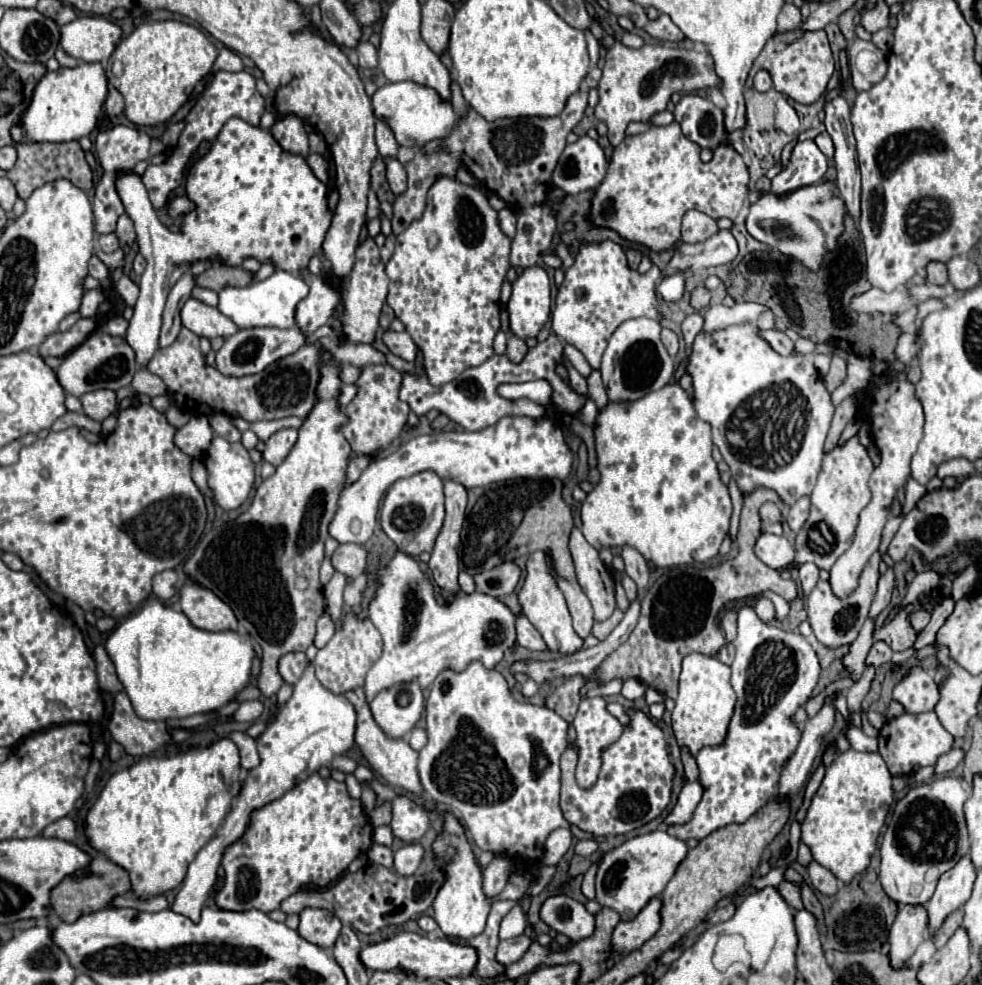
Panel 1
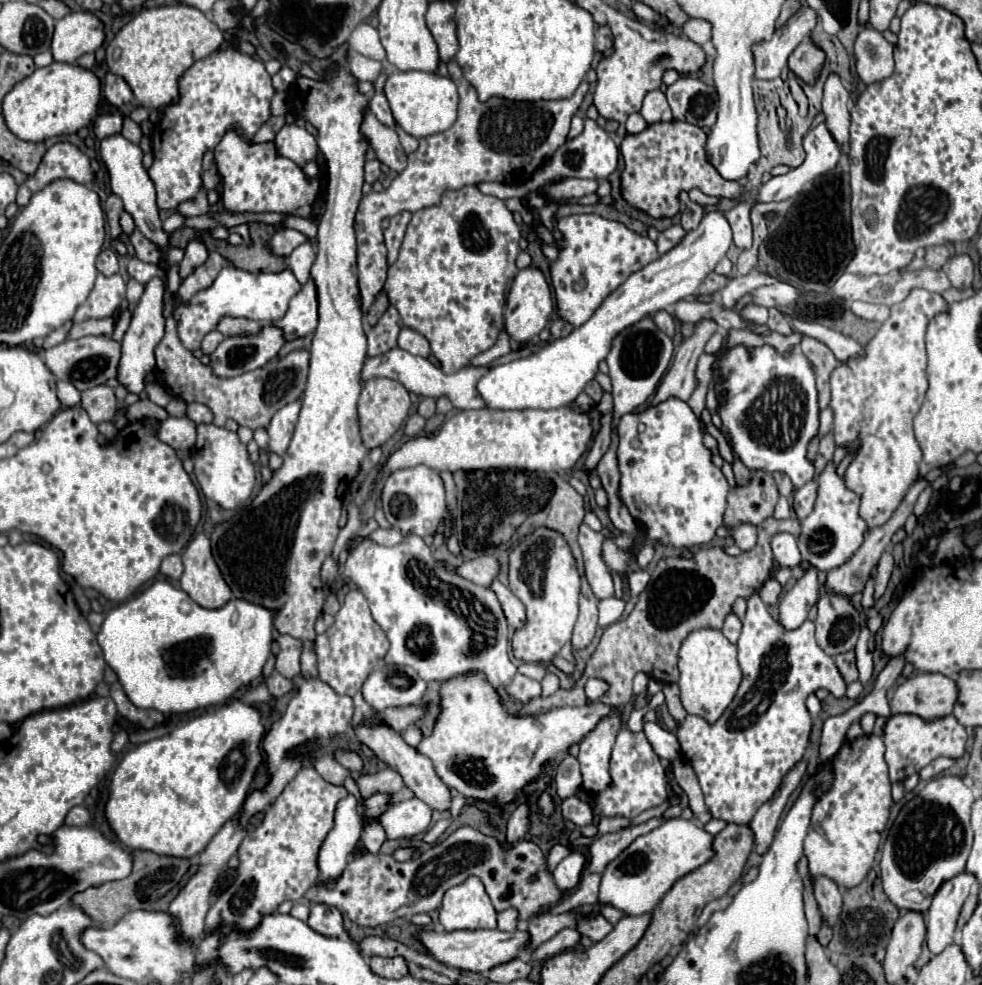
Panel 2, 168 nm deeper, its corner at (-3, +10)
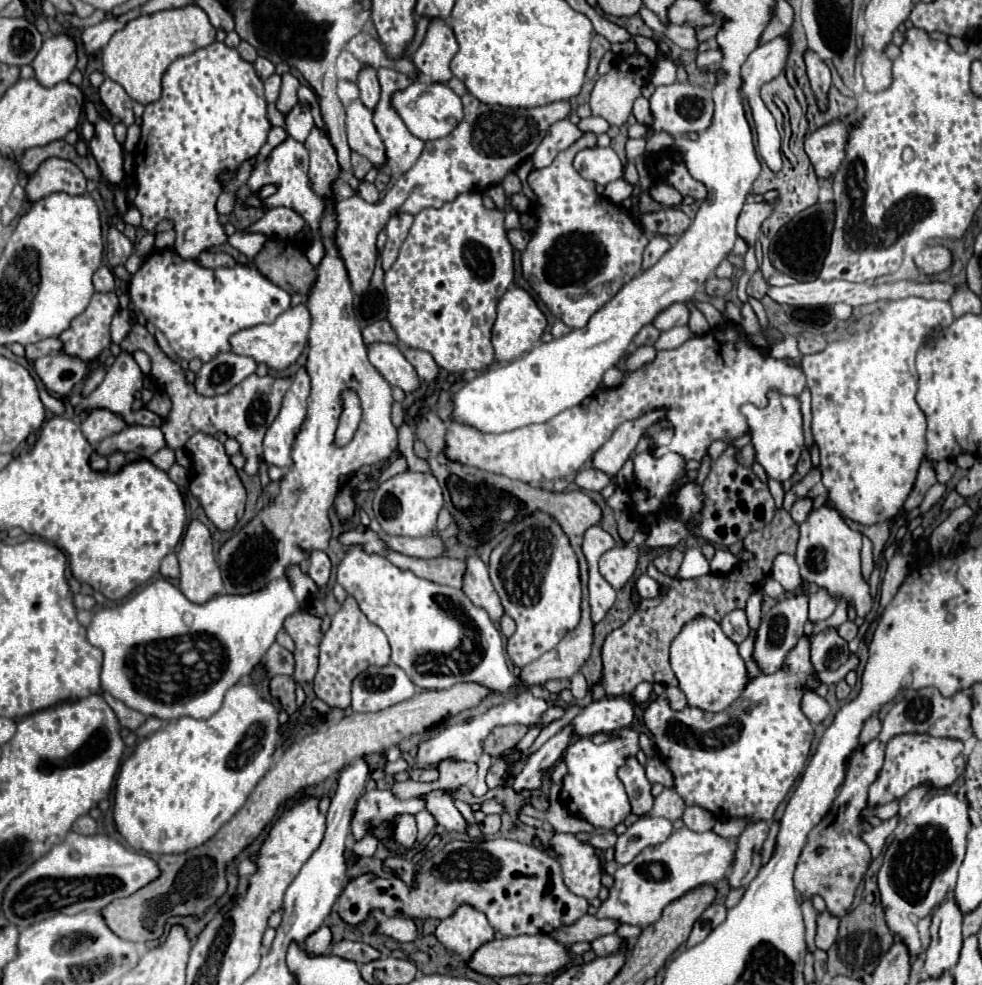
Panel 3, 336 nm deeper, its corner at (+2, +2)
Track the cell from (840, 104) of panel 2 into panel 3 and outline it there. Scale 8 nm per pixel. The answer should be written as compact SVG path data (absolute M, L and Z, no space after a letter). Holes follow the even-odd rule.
M806 49L804 63L806 63L806 73L808 73L808 79L810 79L812 91L814 91L816 99L818 99L818 105L820 105L820 109L826 109L826 93L828 93L828 89L832 85L830 69L818 57L818 53L812 51L812 49Z

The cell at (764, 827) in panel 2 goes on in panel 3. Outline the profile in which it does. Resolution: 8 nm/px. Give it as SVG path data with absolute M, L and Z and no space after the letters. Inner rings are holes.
M754 821L754 823L748 823L746 831L738 837L736 861L732 867L732 875L728 877L730 889L748 887L750 881L760 871L760 853L762 853L762 843L766 835L768 835L768 823Z

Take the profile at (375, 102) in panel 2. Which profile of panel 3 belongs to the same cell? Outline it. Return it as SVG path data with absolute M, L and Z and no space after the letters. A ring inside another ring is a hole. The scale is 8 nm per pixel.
M364 65L362 71L358 73L356 83L358 83L358 89L360 89L360 101L368 109L374 109L376 101L380 99L380 83L376 79L376 69Z

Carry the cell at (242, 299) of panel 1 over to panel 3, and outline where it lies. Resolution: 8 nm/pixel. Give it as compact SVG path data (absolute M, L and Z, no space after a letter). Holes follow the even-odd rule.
M162 249L148 255L142 267L134 273L130 283L130 311L138 316L138 322L145 326L150 321L162 331L180 359L200 359L202 363L212 361L218 353L230 351L230 337L236 331L260 325L260 323L274 323L280 313L290 307L290 295L268 281L254 265L250 263L236 263L234 267L216 267L208 269L202 267L194 259L182 259L174 249Z

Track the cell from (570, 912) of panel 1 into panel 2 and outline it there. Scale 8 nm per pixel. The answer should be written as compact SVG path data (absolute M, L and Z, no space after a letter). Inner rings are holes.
M593 915L593 917L581 917L575 929L593 941L601 941L613 929L613 925L603 915Z

